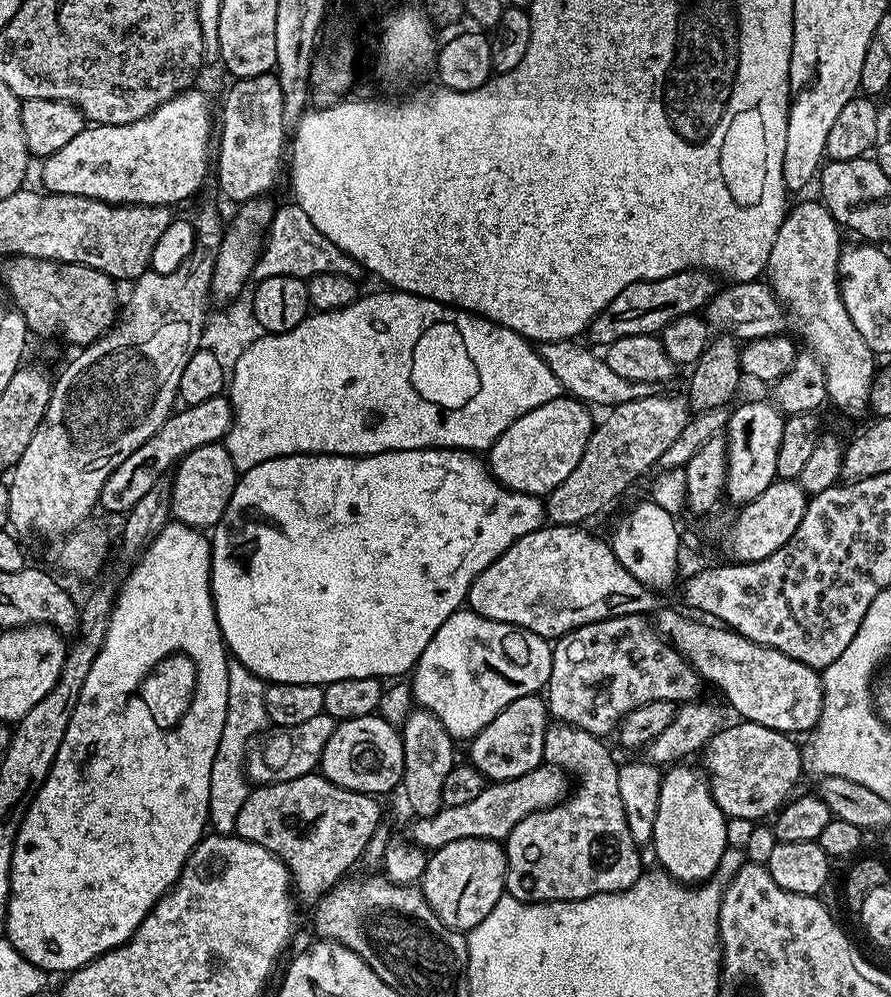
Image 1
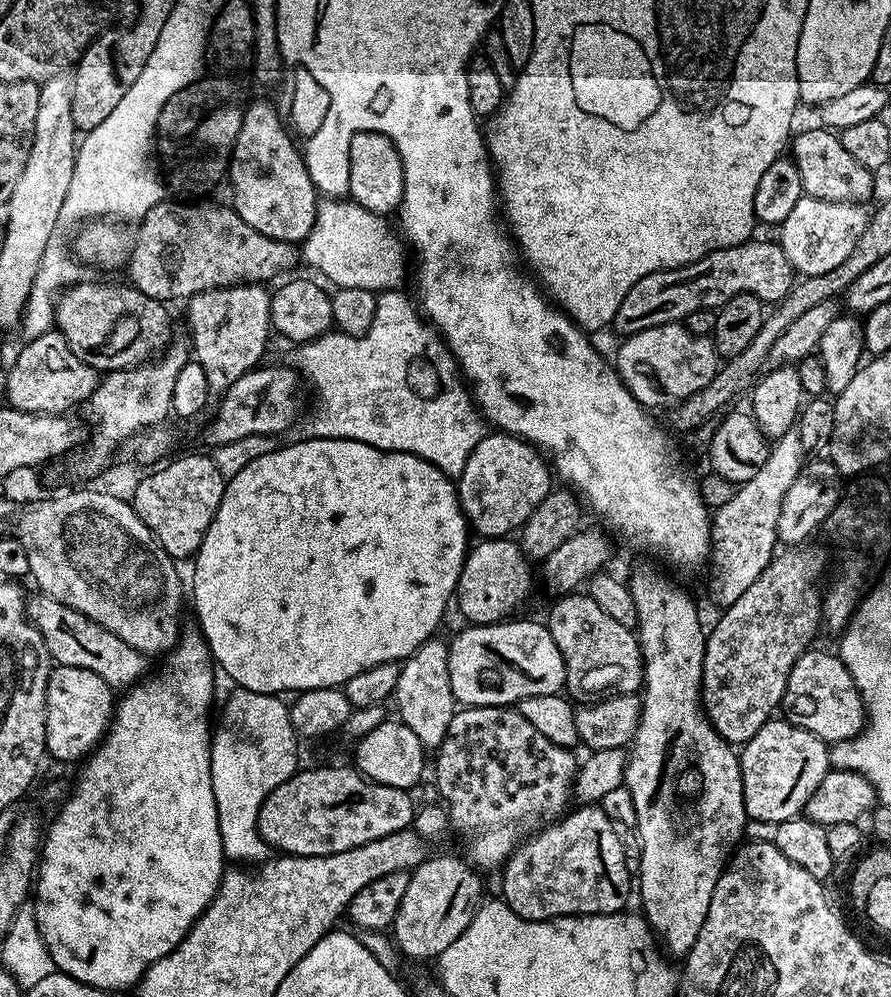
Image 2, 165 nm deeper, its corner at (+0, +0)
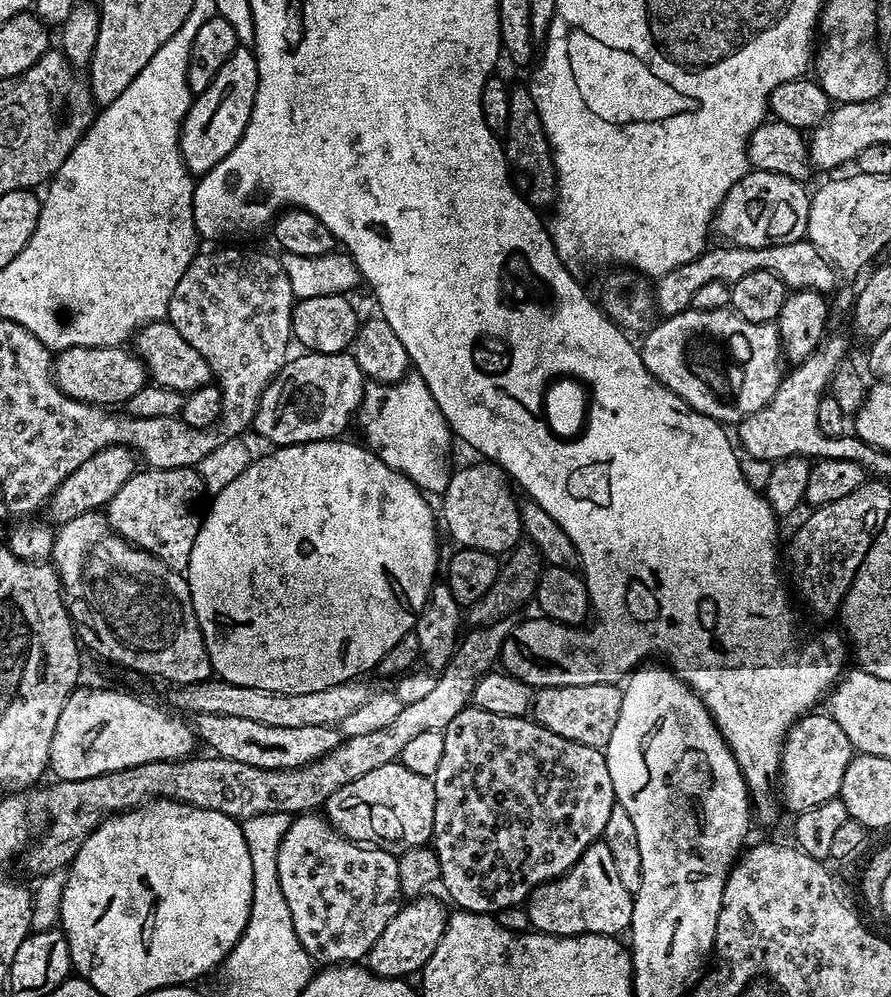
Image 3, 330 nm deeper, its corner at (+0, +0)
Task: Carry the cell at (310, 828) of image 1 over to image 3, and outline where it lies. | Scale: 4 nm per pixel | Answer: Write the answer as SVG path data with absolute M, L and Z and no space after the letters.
M399 762L378 766L378 770L362 774L362 778L350 782L350 786L334 790L322 812L328 823L347 840L399 854L407 848L427 845L432 839L436 805L432 782L433 777L414 774L414 770L406 770L406 766Z

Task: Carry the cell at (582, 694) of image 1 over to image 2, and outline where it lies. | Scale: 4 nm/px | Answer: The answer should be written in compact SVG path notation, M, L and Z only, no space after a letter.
M564 594L557 600L560 601L548 612L546 627L564 659L567 691L573 697L584 696L580 698L639 693L644 682L644 656L640 653L637 633L610 618L587 594Z

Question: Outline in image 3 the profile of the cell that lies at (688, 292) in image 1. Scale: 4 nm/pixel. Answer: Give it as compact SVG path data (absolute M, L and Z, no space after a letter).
M807 238L796 240L793 244L775 244L765 248L723 247L709 247L698 258L670 270L655 281L656 307L664 316L676 316L680 312L689 311L692 308L695 292L705 282L722 282L732 285L734 282L738 282L738 278L746 278L746 274L750 274L754 270L770 270L770 274L782 278L782 282L790 290L805 288L832 294L836 288L836 278L838 279L836 268Z

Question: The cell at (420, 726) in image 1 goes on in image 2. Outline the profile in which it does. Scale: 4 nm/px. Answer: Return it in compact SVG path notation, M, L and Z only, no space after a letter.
M440 638L428 640L414 654L400 664L398 686L394 693L395 715L410 730L418 742L422 742L425 750L439 748L442 738L446 738L446 730L450 730L450 722L456 716L458 705L450 690L450 666L448 665L448 644Z

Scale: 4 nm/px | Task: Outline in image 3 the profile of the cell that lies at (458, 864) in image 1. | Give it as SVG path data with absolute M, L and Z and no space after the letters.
M425 894L401 903L398 914L386 922L386 930L382 930L378 942L374 942L368 951L366 966L375 976L398 980L411 977L411 972L419 973L423 969L448 924L449 913L444 912L445 901L441 900L435 900L432 894Z

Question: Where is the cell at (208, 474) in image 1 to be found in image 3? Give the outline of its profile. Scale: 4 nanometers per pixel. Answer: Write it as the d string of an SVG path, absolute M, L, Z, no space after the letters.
M153 468L147 470L138 470L130 478L130 482L126 482L126 486L122 486L122 490L118 490L118 494L114 494L114 498L106 505L106 515L108 517L108 525L121 536L123 540L128 540L131 544L135 544L138 548L147 548L148 553L162 561L166 566L170 566L176 572L184 572L190 562L190 550L194 550L194 538L200 529L200 521L202 519L202 504L200 508L200 499L205 499L204 483L200 481L200 473L196 468Z

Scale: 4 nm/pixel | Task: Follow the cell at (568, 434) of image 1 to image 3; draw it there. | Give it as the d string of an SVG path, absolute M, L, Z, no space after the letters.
M479 462L469 468L455 469L452 472L450 482L442 493L444 500L444 516L442 512L442 524L448 527L448 532L457 540L460 548L477 548L483 552L493 554L507 554L521 543L522 529L520 523L520 504L512 493L513 485L497 464L491 462Z

